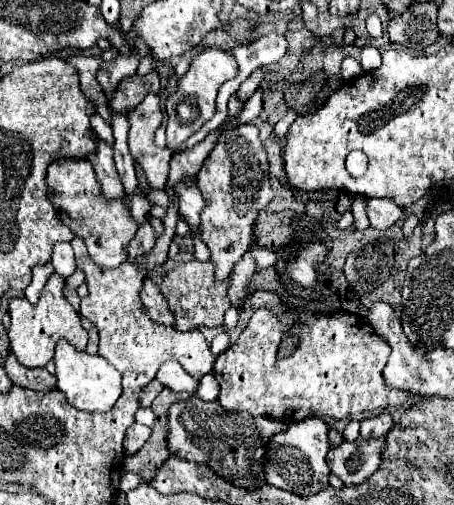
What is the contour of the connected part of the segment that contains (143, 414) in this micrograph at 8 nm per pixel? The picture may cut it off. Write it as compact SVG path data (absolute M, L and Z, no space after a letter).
M140 407L135 414L135 422L152 427L155 421L155 415L151 408Z

